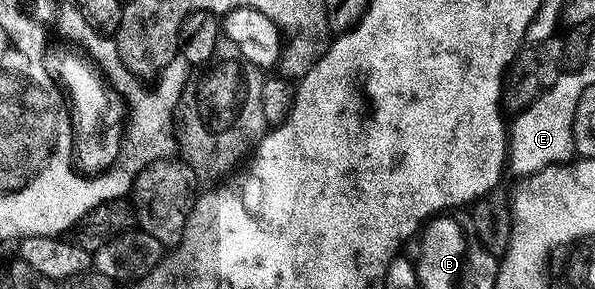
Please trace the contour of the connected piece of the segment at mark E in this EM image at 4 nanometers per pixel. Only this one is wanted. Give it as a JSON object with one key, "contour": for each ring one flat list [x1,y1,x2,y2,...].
{"contour":[[571,78,542,89,530,104,520,111,508,131,508,155,510,161,525,164,527,168,542,169,544,166,562,165,574,155,571,119,575,113,576,90]]}

